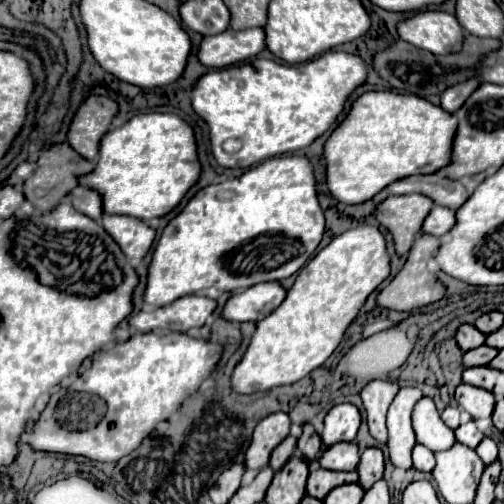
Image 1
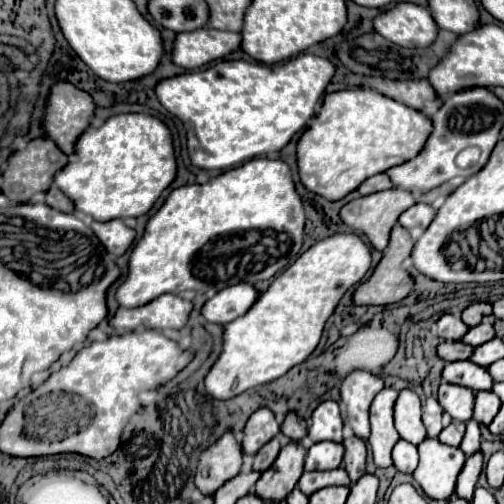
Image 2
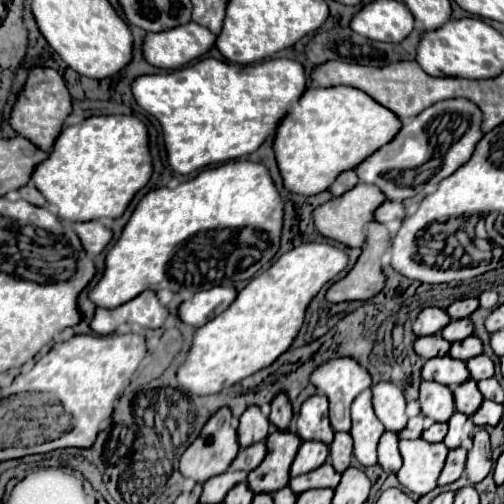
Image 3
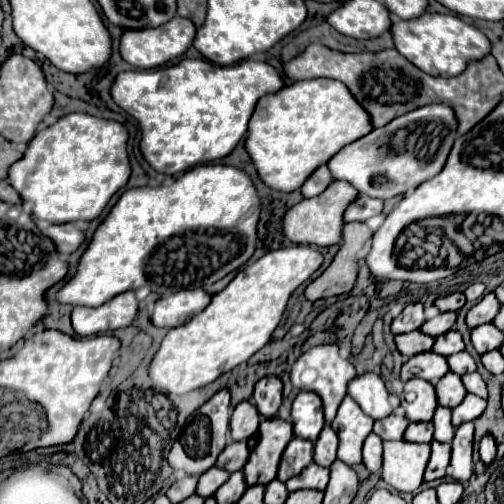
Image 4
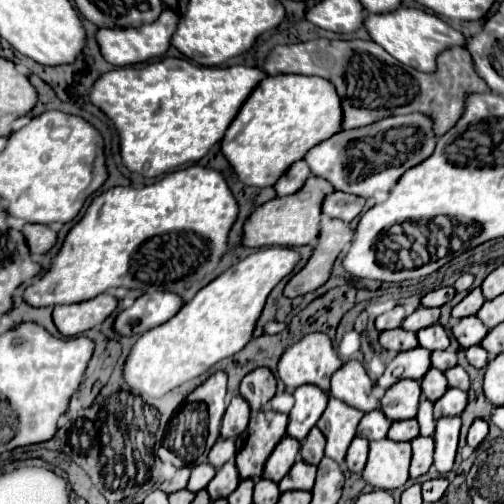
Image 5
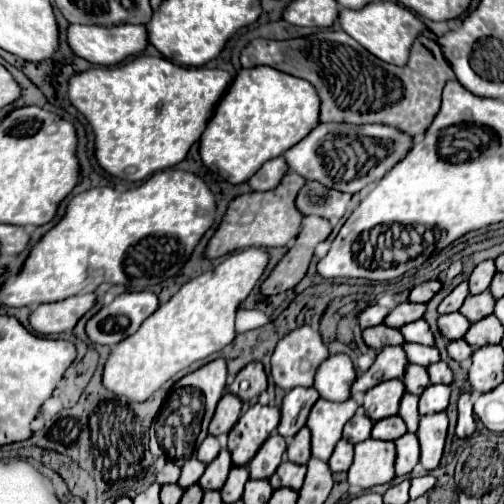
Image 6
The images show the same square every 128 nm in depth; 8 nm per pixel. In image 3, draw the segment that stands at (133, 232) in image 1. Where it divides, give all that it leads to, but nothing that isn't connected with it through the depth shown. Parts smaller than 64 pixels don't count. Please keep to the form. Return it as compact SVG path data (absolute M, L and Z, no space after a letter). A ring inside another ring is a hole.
M76 222L72 224L72 230L80 236L80 244L88 256L100 254L112 240L112 232L98 222Z

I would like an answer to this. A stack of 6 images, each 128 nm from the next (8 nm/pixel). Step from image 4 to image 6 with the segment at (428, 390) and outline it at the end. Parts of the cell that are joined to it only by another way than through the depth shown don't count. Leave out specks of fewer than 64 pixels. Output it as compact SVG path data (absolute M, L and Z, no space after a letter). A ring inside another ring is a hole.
M386 380L384 384L378 384L364 394L364 412L368 412L368 418L374 422L386 416L394 416L398 412L398 402L402 394L402 380Z

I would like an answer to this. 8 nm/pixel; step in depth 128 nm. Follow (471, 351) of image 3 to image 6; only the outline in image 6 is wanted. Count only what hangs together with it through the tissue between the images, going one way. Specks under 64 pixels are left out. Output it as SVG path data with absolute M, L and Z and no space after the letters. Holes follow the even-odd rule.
M416 320L416 322L404 324L400 328L400 334L404 336L406 342L416 342L416 344L424 344L424 346L432 346L434 344L434 336L428 330L428 324L424 320Z

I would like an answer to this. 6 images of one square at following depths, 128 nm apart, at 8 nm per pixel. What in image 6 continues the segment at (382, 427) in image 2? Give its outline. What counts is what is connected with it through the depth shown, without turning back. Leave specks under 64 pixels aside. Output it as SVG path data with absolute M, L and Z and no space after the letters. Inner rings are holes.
M320 398L314 406L312 412L308 414L306 426L310 428L312 436L312 456L320 460L328 460L334 444L342 436L344 424L354 416L358 404L350 398L344 402L330 402Z

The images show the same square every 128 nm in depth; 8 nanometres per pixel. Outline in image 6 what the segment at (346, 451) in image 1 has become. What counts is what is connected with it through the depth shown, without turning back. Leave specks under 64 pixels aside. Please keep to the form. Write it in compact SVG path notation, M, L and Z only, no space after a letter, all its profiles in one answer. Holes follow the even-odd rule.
M272 432L272 436L268 436L268 440L260 446L260 452L256 452L256 456L248 462L250 478L270 478L282 462L284 450L286 440L278 432Z

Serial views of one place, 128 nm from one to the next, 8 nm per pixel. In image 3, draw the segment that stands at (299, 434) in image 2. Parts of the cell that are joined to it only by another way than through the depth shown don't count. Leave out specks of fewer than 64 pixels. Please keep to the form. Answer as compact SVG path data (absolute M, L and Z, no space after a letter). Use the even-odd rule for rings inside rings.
M280 392L280 394L276 394L276 396L272 398L272 402L270 402L270 416L268 416L268 420L270 420L276 428L286 430L290 418L292 418L292 406L290 406L286 394Z

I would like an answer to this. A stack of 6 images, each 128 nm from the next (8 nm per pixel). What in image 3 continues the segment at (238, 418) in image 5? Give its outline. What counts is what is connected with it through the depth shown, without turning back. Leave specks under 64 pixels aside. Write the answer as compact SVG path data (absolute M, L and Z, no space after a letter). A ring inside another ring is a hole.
M250 406L242 412L240 424L238 424L238 442L240 446L250 446L254 442L266 440L270 432L270 422L266 416L260 414L258 406Z

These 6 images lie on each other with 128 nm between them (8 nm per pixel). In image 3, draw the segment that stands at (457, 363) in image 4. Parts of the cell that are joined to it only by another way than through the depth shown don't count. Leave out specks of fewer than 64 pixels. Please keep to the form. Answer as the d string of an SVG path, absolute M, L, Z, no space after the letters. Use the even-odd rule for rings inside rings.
M480 354L480 356L472 358L472 360L466 360L464 364L466 364L466 368L468 368L468 372L470 372L470 376L474 380L482 380L482 378L492 378L494 376L494 362L490 358L486 358L484 354Z

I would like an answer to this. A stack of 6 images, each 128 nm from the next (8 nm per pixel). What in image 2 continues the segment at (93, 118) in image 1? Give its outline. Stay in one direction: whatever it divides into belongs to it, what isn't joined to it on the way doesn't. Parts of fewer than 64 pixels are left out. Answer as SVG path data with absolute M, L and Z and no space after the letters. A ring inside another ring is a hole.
M56 82L48 94L42 128L48 138L68 156L74 150L76 138L88 128L88 118L94 114L92 98L70 82Z

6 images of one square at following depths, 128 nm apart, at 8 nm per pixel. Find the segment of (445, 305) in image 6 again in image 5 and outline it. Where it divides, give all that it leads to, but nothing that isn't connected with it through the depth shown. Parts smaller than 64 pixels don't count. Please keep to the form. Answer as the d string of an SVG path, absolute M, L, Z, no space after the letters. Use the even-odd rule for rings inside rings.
M472 288L472 290L462 298L462 302L452 308L452 312L450 312L450 322L456 322L458 318L476 314L478 308L482 306L482 302L484 302L484 296L482 296L480 288Z

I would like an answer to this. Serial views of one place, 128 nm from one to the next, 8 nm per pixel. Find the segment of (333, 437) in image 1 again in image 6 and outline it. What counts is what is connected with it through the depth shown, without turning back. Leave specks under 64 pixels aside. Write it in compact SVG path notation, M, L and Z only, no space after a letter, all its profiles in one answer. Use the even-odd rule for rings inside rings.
M292 388L286 392L280 406L280 424L276 428L278 434L292 438L304 426L306 416L318 398L320 396L314 388Z

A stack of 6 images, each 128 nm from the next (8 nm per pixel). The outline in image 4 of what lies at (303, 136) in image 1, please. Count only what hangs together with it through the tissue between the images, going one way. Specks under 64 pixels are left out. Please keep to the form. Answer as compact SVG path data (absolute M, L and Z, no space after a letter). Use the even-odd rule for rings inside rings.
M186 58L172 66L120 72L110 88L110 96L126 114L138 122L142 132L140 152L144 160L160 174L180 174L196 164L206 164L230 154L232 148L244 140L246 124L254 112L256 102L264 96L264 92L276 92L282 86L282 74L266 62L244 60L234 66L216 66L208 60Z

